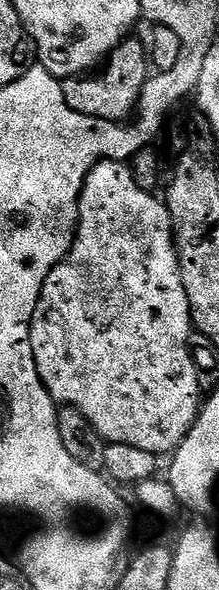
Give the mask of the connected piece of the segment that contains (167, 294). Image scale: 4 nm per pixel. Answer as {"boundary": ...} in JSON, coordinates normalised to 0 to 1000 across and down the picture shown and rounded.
{"boundary":[[[502,266],[452,271],[429,286],[397,297],[397,312],[361,336],[361,390],[342,400],[342,414],[301,439],[224,463],[160,525],[160,546],[142,558],[142,583],[160,617],[178,627],[196,651],[256,685],[342,690],[416,715],[425,727],[489,751],[607,754],[621,761],[662,761],[680,768],[740,773],[744,764],[795,766],[817,753],[849,744],[900,705],[918,697],[918,661],[904,646],[904,625],[877,602],[881,549],[872,519],[845,497],[845,483],[817,454],[817,420],[808,393],[763,358],[763,346],[740,336],[703,337],[694,325],[648,319],[603,285],[575,275]]]}

